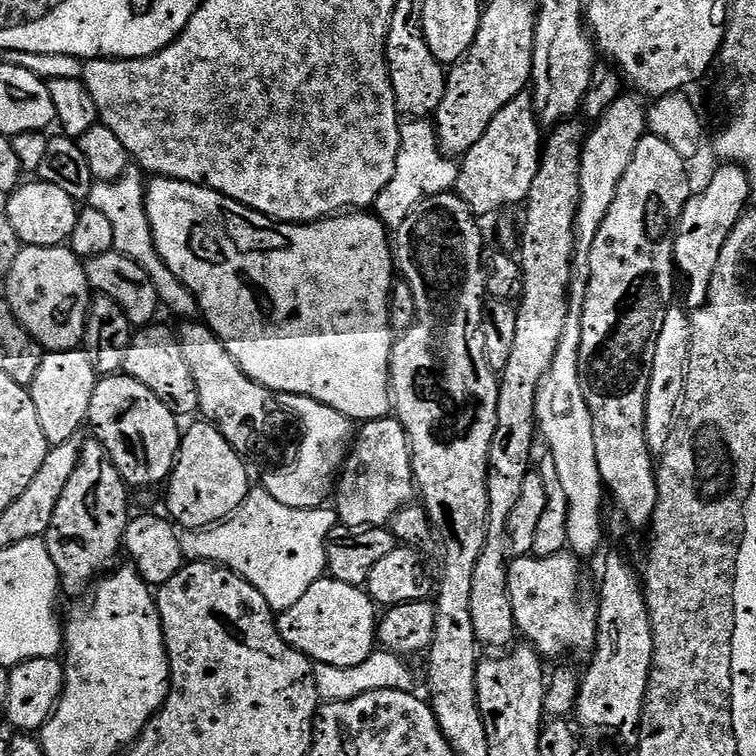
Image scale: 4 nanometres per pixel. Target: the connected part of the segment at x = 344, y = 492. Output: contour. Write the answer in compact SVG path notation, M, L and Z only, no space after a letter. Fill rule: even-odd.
M395 418L370 420L359 425L354 436L352 451L340 469L334 489L334 511L345 528L367 528L391 525L397 511L411 505L414 500L412 478L412 452L408 449L408 436L400 421Z

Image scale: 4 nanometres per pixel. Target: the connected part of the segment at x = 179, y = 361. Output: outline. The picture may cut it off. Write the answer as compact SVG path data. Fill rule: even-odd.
M144 326L133 335L130 346L126 350L126 358L122 369L123 375L134 378L156 395L177 418L195 417L200 411L198 388L194 382L194 374L190 374L190 365L182 354L180 340L175 331L157 326Z

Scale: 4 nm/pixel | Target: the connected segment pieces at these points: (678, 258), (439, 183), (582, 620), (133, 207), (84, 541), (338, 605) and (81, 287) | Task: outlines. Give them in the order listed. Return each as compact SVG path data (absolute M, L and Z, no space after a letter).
M729 163L720 167L724 168L718 169L709 178L708 185L701 192L699 189L688 197L684 213L674 229L674 268L679 279L680 276L684 279L683 303L692 310L707 304L714 266L718 266L718 254L722 254L726 238L749 207L748 195L754 190L748 184L748 176L742 168Z
M412 118L400 125L400 145L394 166L394 176L376 199L374 214L383 222L385 228L394 230L402 226L406 214L414 210L418 202L427 196L453 191L460 173L460 165L453 157L440 151L435 127L427 119Z
M565 550L554 554L553 556L535 556L532 554L526 556L516 556L508 566L508 589L510 590L510 602L514 610L514 618L516 619L516 627L521 637L525 636L527 643L535 648L540 653L541 657L549 658L548 656L564 656L567 652L584 652L591 653L596 646L596 610L595 607L589 606L585 610L580 605L580 564L581 561L573 556L571 551Z
M130 166L116 180L102 180L93 183L92 189L88 194L86 201L87 207L106 214L110 227L114 230L114 249L122 253L123 256L130 257L154 282L154 286L160 295L160 303L165 309L169 308L176 316L180 318L192 318L197 315L198 305L195 296L189 288L178 279L177 276L162 262L158 250L152 241L152 227L148 221L148 216L144 212L144 190L145 185L140 184L142 172L139 167Z
M94 438L85 439L78 466L70 474L62 498L58 498L46 537L50 558L54 558L60 587L65 593L78 595L84 587L89 587L88 580L103 577L117 563L116 555L121 555L124 531L130 519L128 492L129 485L118 474L104 447Z
M322 578L314 582L314 586L310 586L310 590L306 590L306 594L298 598L298 602L294 602L294 606L279 613L276 629L291 648L298 650L316 664L329 664L343 668L362 666L362 662L370 658L370 654L378 644L378 605L363 587L355 588L346 582Z
M21 247L3 284L8 307L41 348L50 352L71 352L83 345L90 289L84 264L71 247Z

